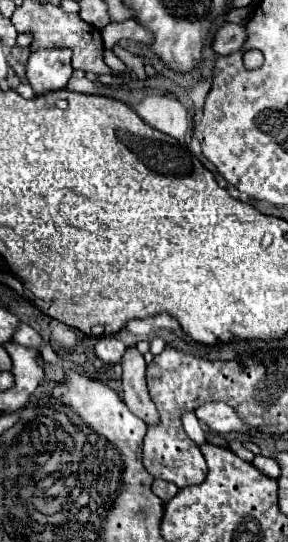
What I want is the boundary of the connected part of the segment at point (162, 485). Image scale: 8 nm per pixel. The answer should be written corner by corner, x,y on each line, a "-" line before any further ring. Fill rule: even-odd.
154,481
154,483
152,483
152,491
154,491
162,501
170,501
170,499
176,495
178,487
172,485
172,483
168,483
168,481

